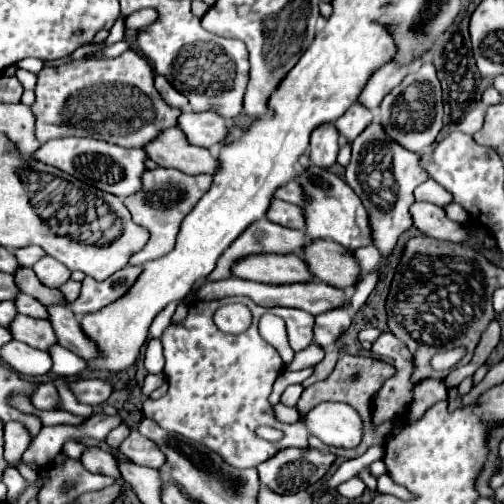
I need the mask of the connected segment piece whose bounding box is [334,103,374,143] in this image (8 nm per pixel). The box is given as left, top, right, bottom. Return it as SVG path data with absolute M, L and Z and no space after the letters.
M354 103L354 107L350 107L346 111L346 115L342 115L342 119L338 119L334 125L338 129L338 133L344 137L344 141L352 143L364 129L366 125L374 119L372 111L368 111L366 107Z

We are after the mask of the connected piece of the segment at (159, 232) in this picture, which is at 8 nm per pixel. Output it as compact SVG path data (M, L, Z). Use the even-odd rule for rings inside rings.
M158 167L154 171L146 171L142 175L142 183L144 183L142 191L138 191L138 195L134 193L134 195L126 197L124 205L132 213L132 219L150 231L150 241L144 245L142 251L132 255L130 265L144 265L146 261L166 255L168 249L174 247L182 219L210 189L212 181L213 177L210 175L188 175L178 169L162 169L162 167ZM158 205L162 205L162 207L158 207Z

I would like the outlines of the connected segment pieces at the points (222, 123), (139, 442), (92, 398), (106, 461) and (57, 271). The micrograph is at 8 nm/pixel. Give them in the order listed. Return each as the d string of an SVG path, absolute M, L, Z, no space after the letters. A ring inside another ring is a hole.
M214 111L182 113L178 119L178 125L186 133L190 143L206 147L206 149L222 145L222 139L226 139L226 135L230 131L228 121L222 119Z
M132 431L132 435L126 437L126 441L122 443L120 449L128 459L132 459L138 465L160 469L166 463L166 457L158 449L158 445L146 437L142 437L138 431Z
M90 377L90 379L74 379L68 383L70 391L76 395L76 399L80 403L88 403L92 407L104 403L110 393L112 393L112 387L106 379L102 377Z
M94 445L86 447L86 455L82 455L80 461L90 473L102 473L102 475L110 475L110 477L120 479L114 457L110 453L106 453L104 449L100 449L100 447L94 447Z
M44 257L40 259L34 267L34 273L38 275L38 279L46 285L46 287L52 287L52 289L58 289L62 287L62 283L66 283L70 279L70 269L62 263L58 263L56 259L52 257Z

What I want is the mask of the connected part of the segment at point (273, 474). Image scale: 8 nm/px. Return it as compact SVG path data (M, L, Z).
M288 447L260 463L258 477L260 483L272 489L274 493L298 493L322 479L332 461L332 453L320 453L318 449Z

